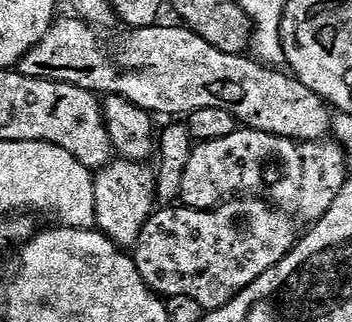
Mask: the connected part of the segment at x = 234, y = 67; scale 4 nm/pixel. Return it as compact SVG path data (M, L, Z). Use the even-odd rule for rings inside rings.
M73 16L59 17L50 27L40 44L33 46L18 61L19 74L32 80L46 80L60 84L72 84L76 88L93 90L99 96L106 96L113 91L127 102L134 102L140 109L151 115L174 114L170 116L189 116L204 108L224 108L233 114L245 129L259 130L275 134L281 138L293 138L295 142L320 142L331 133L332 110L317 94L313 94L298 79L278 68L269 68L257 61L249 62L246 56L228 55L212 44L205 42L182 24L176 26L139 26L131 29L114 47L110 54L102 47L95 31L85 22L79 22ZM110 58L118 67L114 70L114 79L110 82Z

